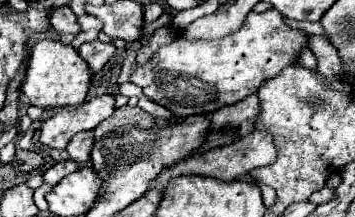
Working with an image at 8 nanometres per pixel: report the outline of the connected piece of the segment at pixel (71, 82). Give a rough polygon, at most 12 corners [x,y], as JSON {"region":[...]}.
{"region":[[41,39],[21,93],[37,107],[85,101],[91,69],[71,45]]}

